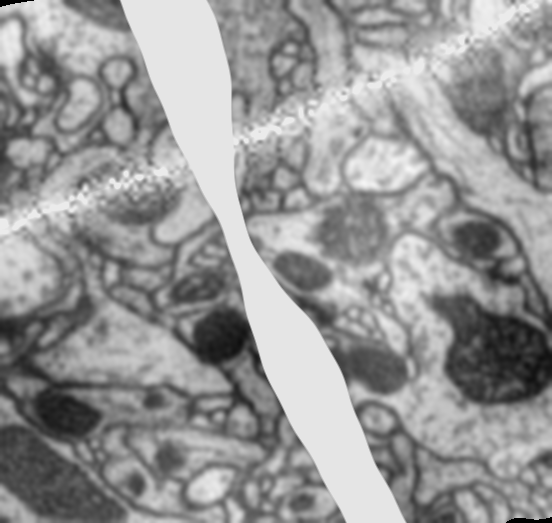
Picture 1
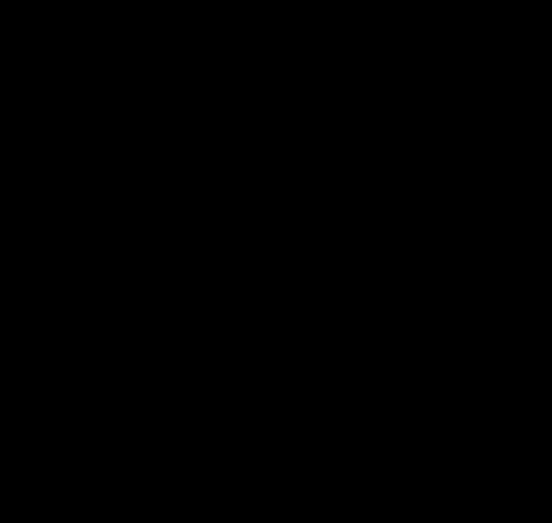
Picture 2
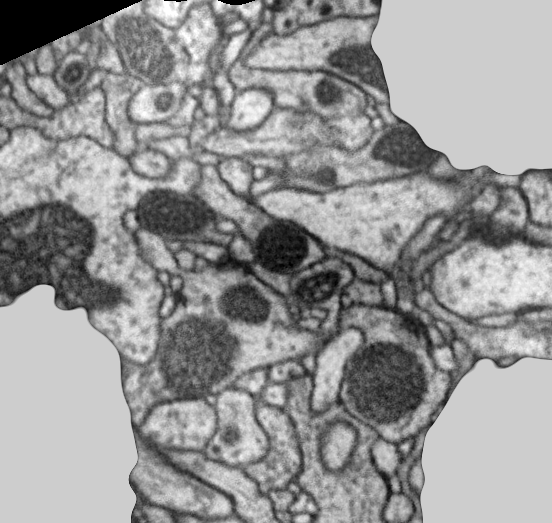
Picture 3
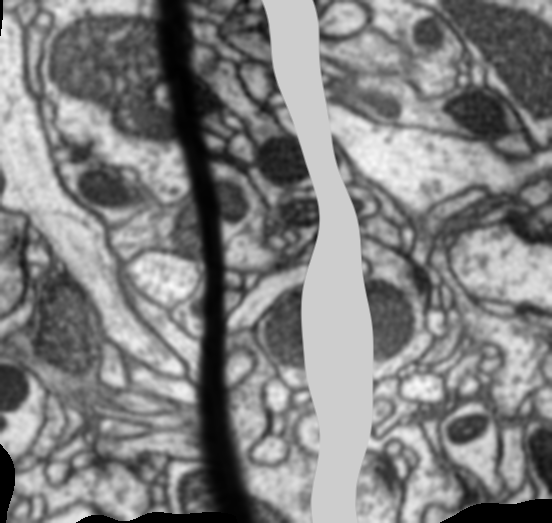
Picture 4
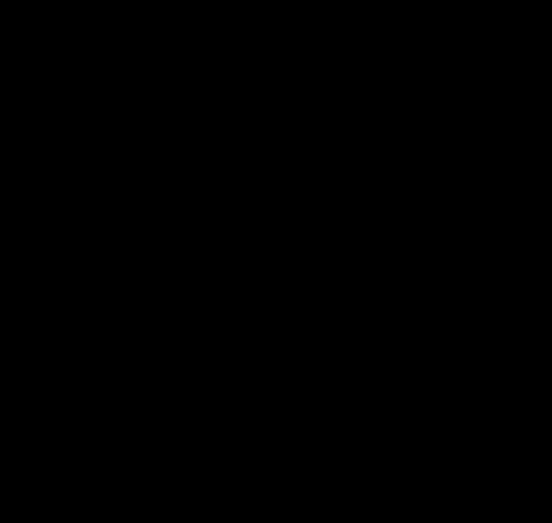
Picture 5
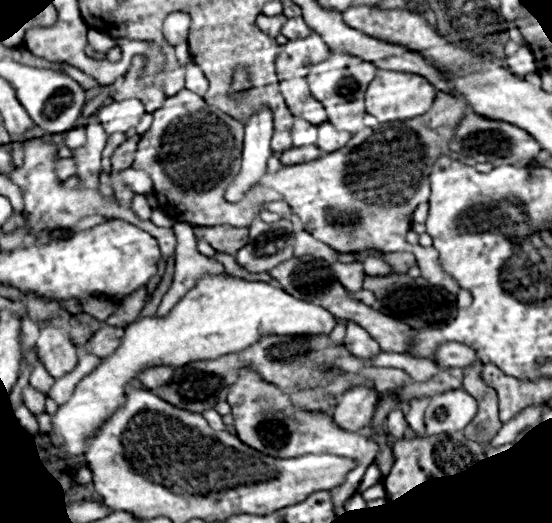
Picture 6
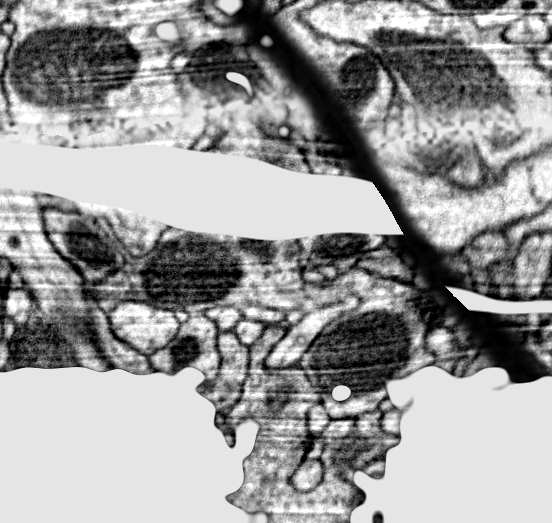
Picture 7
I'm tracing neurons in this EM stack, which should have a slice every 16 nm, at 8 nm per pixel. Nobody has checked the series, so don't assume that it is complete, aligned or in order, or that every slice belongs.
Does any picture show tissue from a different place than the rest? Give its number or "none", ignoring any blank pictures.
none

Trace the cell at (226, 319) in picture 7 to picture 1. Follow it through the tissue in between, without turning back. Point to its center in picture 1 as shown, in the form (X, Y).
(296, 198)

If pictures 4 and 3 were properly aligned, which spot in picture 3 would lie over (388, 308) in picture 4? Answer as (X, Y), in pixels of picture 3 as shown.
(394, 365)

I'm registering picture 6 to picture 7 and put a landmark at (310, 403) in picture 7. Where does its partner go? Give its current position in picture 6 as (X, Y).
(211, 93)

